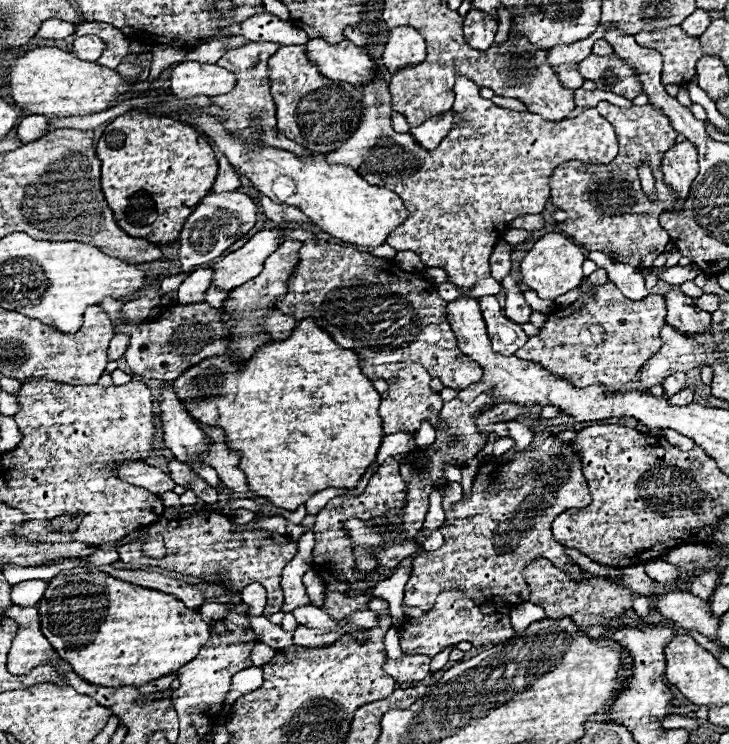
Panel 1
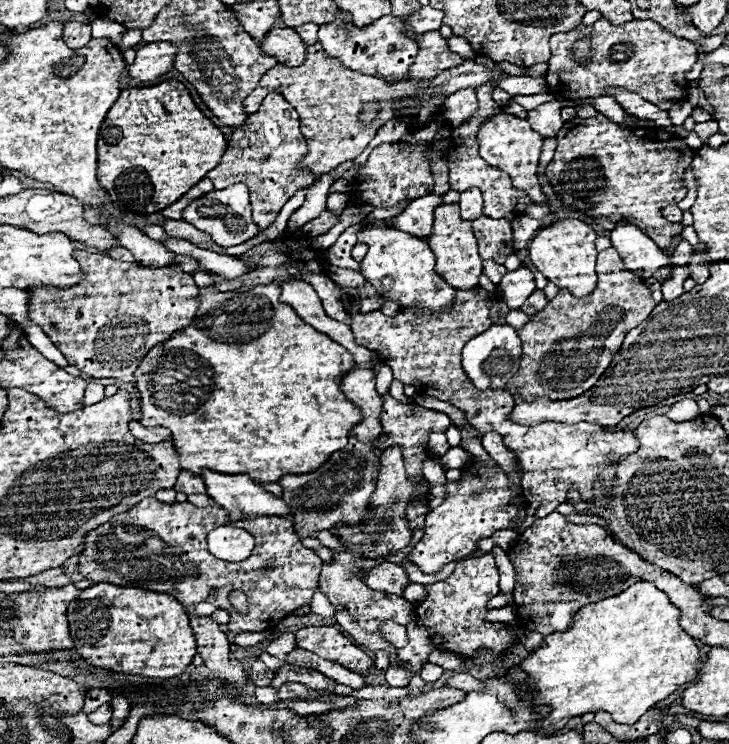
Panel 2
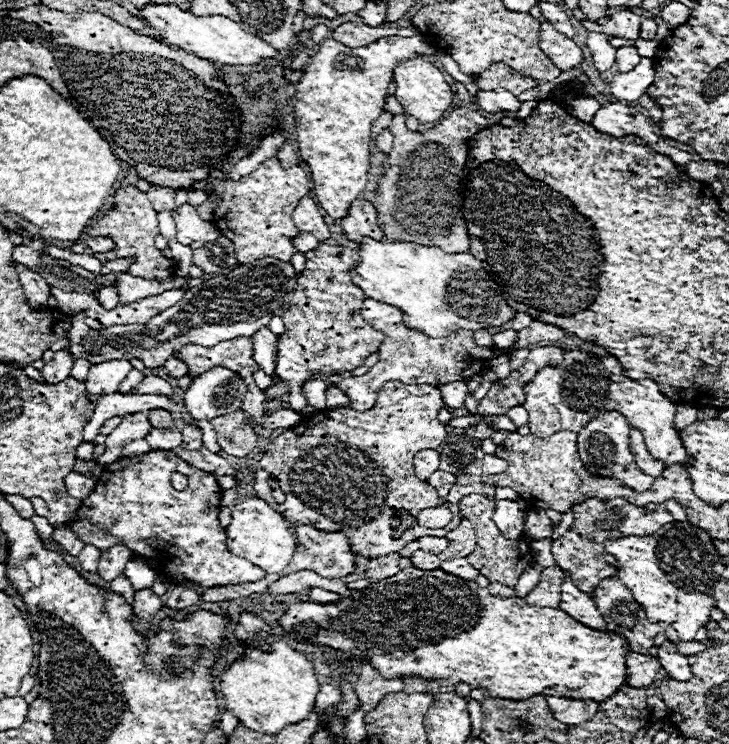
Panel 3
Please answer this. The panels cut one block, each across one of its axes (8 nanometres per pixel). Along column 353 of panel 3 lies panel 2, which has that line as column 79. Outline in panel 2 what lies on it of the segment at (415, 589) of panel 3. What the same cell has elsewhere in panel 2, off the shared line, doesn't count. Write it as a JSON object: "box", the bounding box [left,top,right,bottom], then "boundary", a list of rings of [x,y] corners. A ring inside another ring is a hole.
{"box":[68,584,196,678],"boundary":[[[94,584],[68,606],[76,652],[90,664],[148,678],[180,676],[196,654],[196,638],[186,608],[172,596],[142,588]]]}

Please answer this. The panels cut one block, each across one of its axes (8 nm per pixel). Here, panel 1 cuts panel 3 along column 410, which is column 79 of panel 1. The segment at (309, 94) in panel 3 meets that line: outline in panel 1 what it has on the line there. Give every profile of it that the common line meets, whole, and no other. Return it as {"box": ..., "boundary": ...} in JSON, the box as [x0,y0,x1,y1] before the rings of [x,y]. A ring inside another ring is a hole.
{"box":[72,36,106,62],"boundary":[[[78,36],[72,46],[74,46],[74,54],[80,60],[88,60],[88,62],[96,62],[106,50],[106,42],[98,36]]]}

